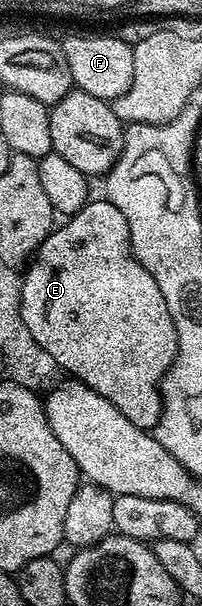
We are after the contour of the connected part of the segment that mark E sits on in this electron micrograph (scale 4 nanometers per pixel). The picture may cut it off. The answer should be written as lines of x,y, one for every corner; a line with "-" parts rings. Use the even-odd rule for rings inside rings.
104,198
90,199
88,204
83,206
74,216
68,217
64,222
58,223
53,231
49,233
40,246
38,246
35,255
28,261
21,278
21,317
23,326
31,330
31,338
55,358
58,369
62,373
68,374
72,379
86,384
95,394
107,398
123,418
129,419
135,426
146,430
156,429
159,418
161,417
161,382
169,372
174,358
177,356
177,331
175,322
171,318
171,310
167,310
167,301
163,299
163,290
159,290
159,282
148,272
145,267
137,260
133,254
133,247
129,241
129,227
127,218
119,214
119,210
110,200

